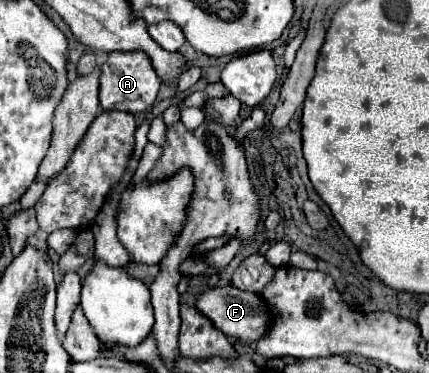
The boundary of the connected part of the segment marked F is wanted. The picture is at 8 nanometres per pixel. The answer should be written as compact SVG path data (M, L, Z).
M232 285L206 289L204 293L196 297L196 309L206 319L210 319L218 331L222 331L228 337L242 339L242 341L258 341L258 337L262 337L270 325L270 315L264 301L260 301L260 295L236 289Z

